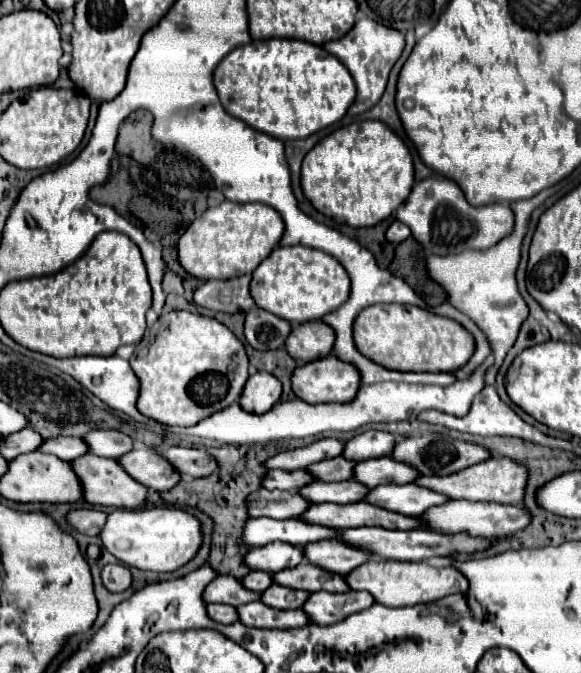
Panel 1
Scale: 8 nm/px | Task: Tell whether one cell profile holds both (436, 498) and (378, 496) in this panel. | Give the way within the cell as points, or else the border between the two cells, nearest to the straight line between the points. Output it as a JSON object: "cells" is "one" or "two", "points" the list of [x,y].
{"cells":"one","points":[[418,497]]}

